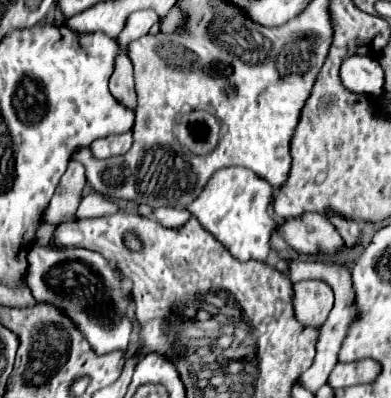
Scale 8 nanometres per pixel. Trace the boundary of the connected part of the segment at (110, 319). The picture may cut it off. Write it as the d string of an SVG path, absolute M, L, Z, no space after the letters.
M32 247L28 253L26 283L36 301L48 301L62 307L100 355L128 347L132 333L132 321L126 315L130 305L128 291L122 289L120 275L114 267L98 253L80 247Z

